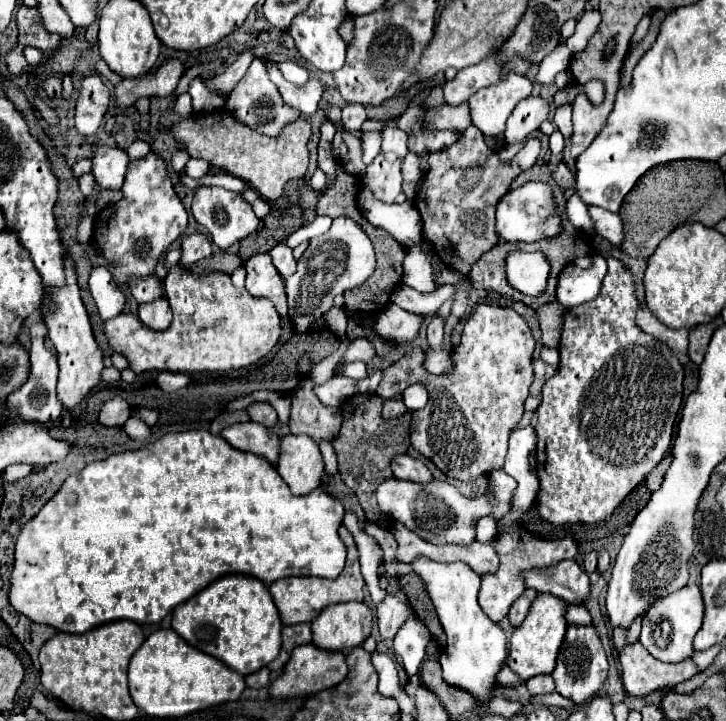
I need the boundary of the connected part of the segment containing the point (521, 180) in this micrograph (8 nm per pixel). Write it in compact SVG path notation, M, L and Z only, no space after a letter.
M533 134L533 136L537 136L539 140L541 140L541 154L539 154L539 158L537 158L537 162L535 162L535 166L533 168L529 168L529 170L525 170L523 174L519 174L513 182L511 182L511 190L517 190L517 188L521 188L523 184L527 184L527 182L533 182L533 180L537 180L537 182L551 182L551 172L549 172L549 168L547 168L547 164L545 164L545 152L549 150L549 146L547 146L547 136L539 136L539 134Z

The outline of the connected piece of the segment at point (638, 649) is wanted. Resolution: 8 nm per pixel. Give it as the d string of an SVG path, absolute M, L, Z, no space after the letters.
M641 642L625 644L617 654L623 686L631 696L647 696L659 688L673 688L699 672L691 660L665 664L653 658Z

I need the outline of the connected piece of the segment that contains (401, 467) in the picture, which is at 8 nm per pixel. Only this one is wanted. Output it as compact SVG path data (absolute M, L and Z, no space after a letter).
M409 454L393 456L391 470L393 470L393 476L395 478L411 480L411 482L421 482L421 484L425 484L425 482L429 482L433 478L431 472L427 470L427 466L421 460L411 458Z

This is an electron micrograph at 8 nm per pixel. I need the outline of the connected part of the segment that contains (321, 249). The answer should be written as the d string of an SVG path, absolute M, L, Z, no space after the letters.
M347 216L333 220L331 228L313 238L309 248L297 262L297 272L287 280L287 300L289 300L289 318L297 332L305 332L309 324L319 320L331 306L333 298L349 288L361 286L375 270L373 244L365 230Z

